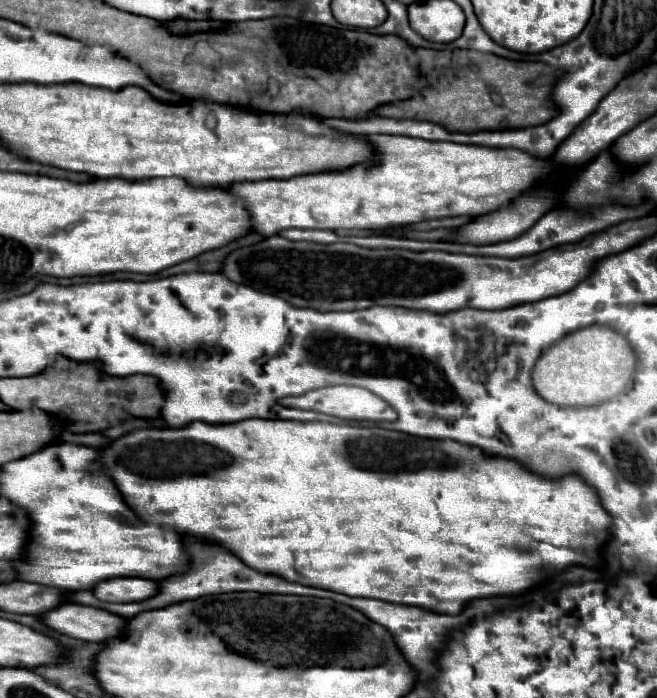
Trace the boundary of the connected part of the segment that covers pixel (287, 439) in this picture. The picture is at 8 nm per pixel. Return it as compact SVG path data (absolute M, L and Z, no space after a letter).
M249 418L227 426L191 422L183 428L139 428L117 440L111 440L97 452L99 470L103 470L115 482L115 488L121 492L127 506L131 506L147 524L163 526L167 530L177 532L179 536L187 534L195 536L197 540L213 542L225 548L227 552L235 554L243 564L251 566L253 570L259 570L261 574L275 574L287 582L319 586L349 596L365 596L395 604L421 606L425 610L439 610L441 614L459 614L463 606L473 598L519 594L535 584L541 584L543 580L547 580L549 574L559 572L571 564L599 566L599 552L601 546L607 542L611 526L611 518L601 508L595 490L581 482L579 476L547 480L531 474L529 470L507 458L489 458L475 446L459 444L453 440L425 440L385 428L357 428L327 422L263 418Z

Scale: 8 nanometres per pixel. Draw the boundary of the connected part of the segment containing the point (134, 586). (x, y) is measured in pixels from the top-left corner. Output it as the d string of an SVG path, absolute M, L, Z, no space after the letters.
M111 578L93 586L95 598L103 602L139 602L155 594L157 582L145 578Z

